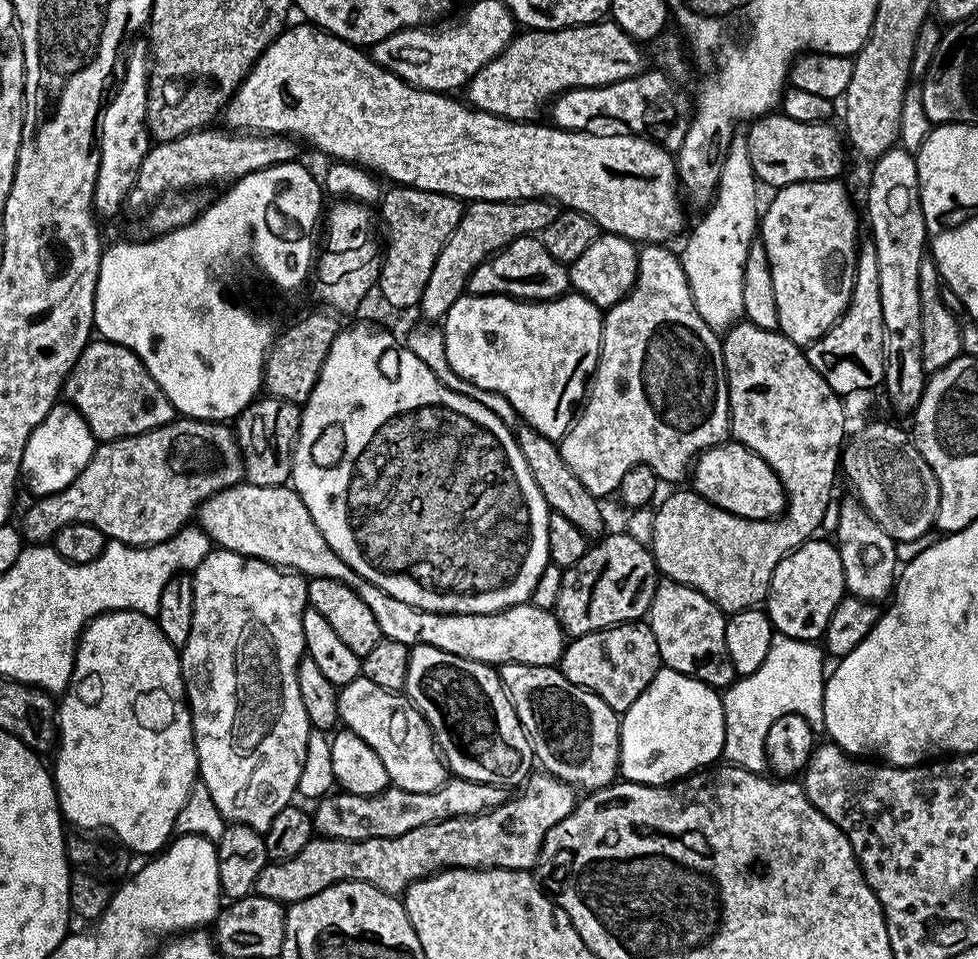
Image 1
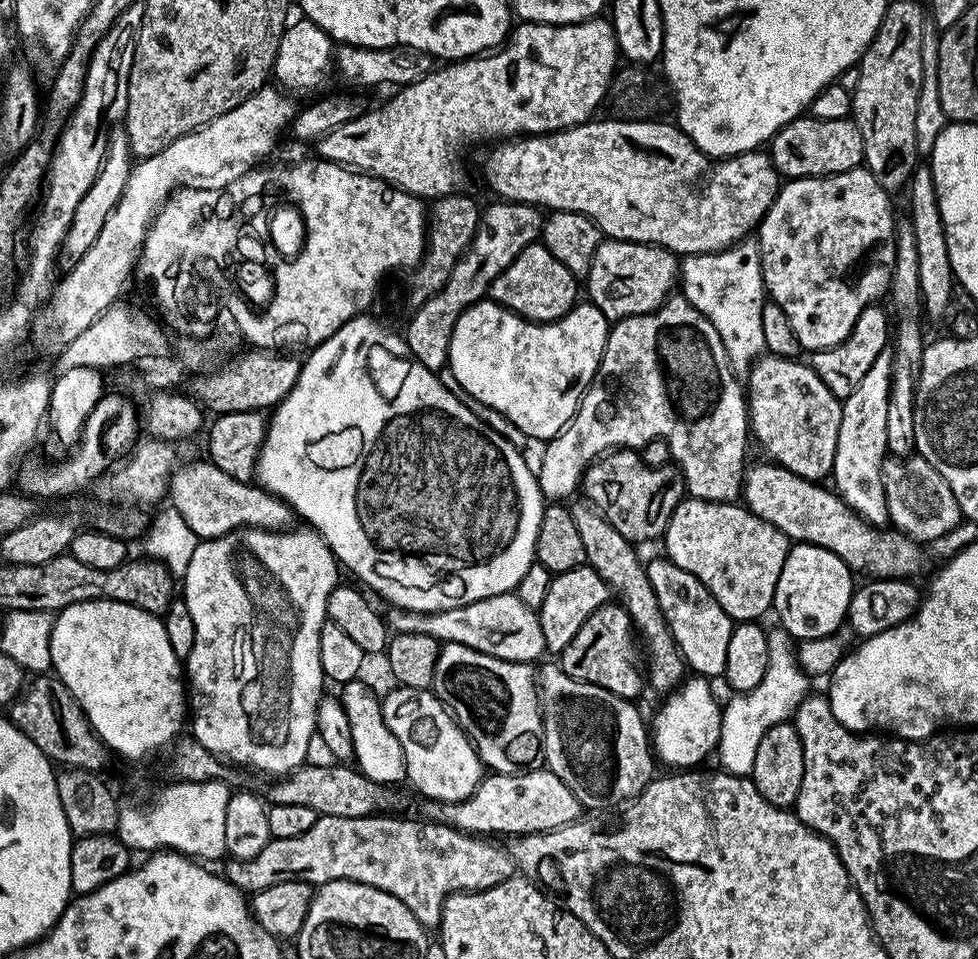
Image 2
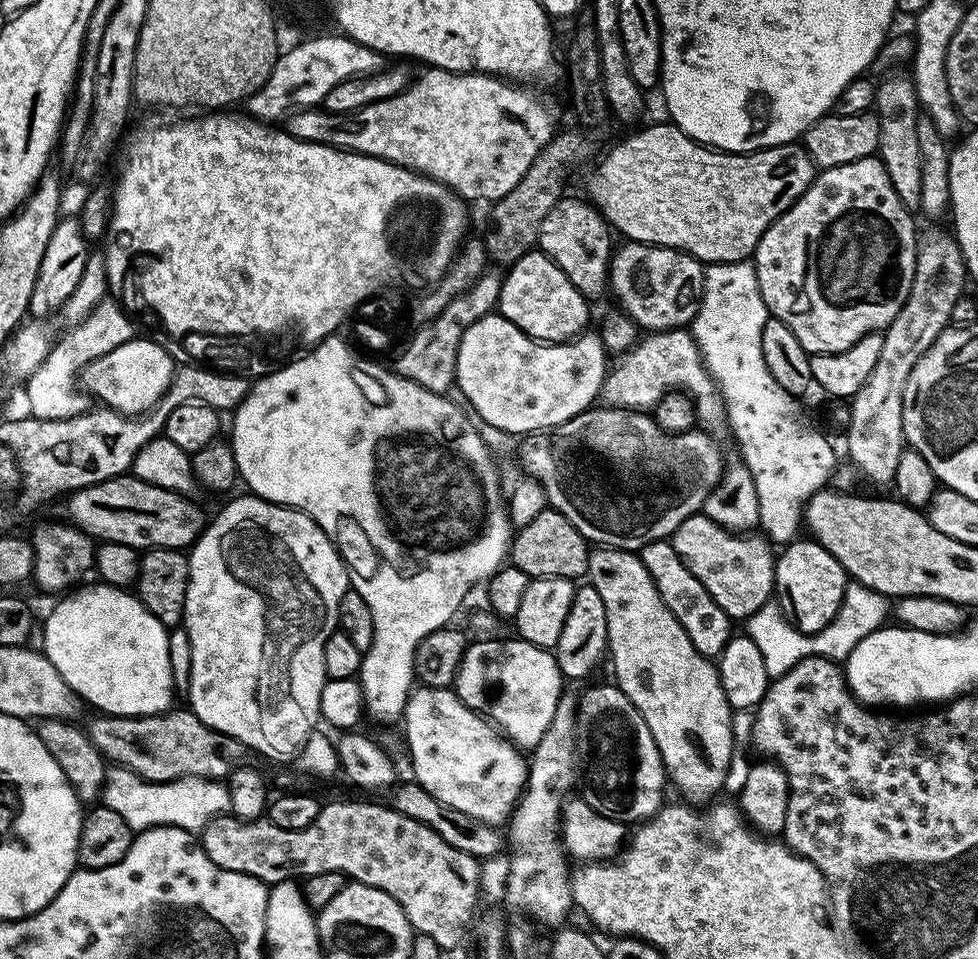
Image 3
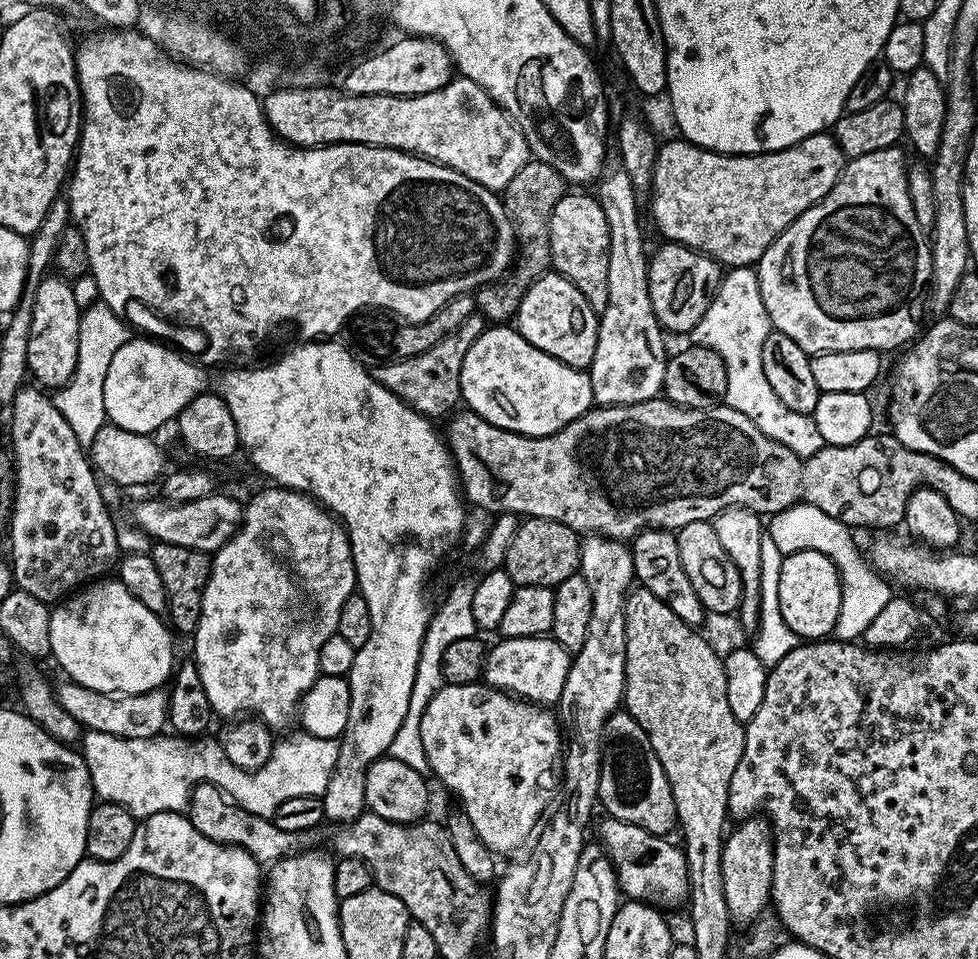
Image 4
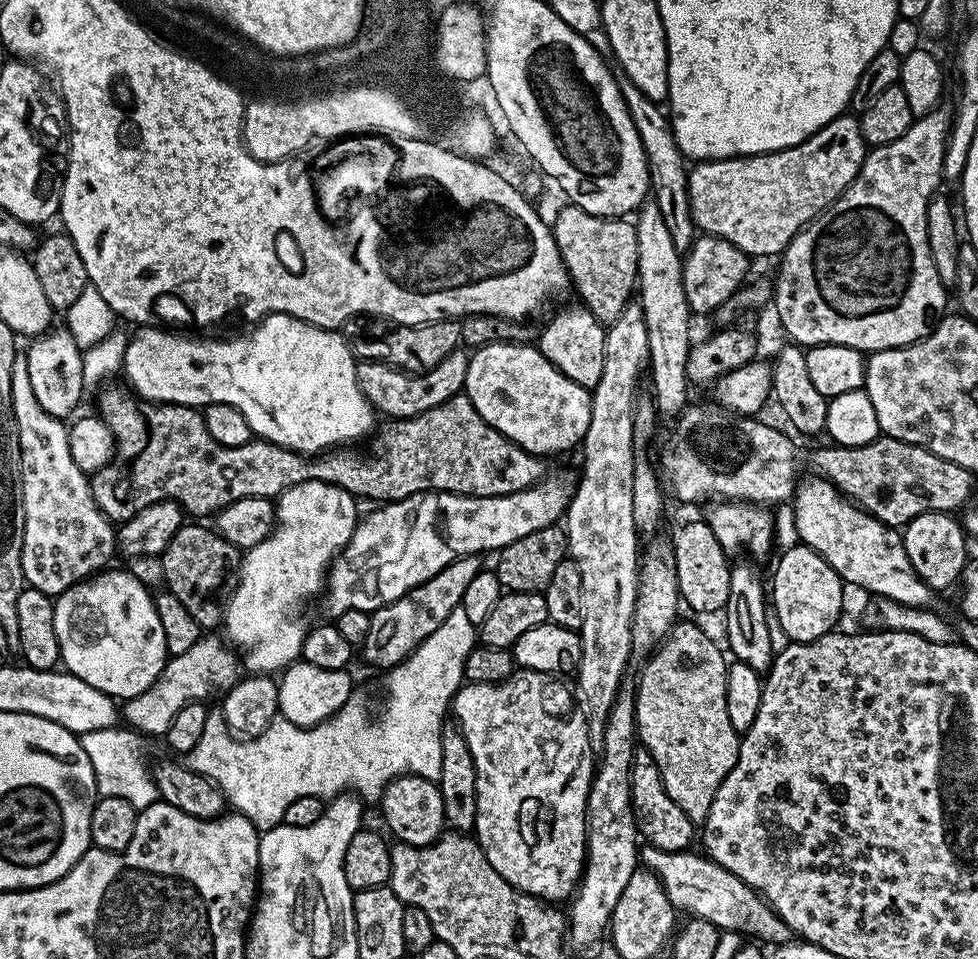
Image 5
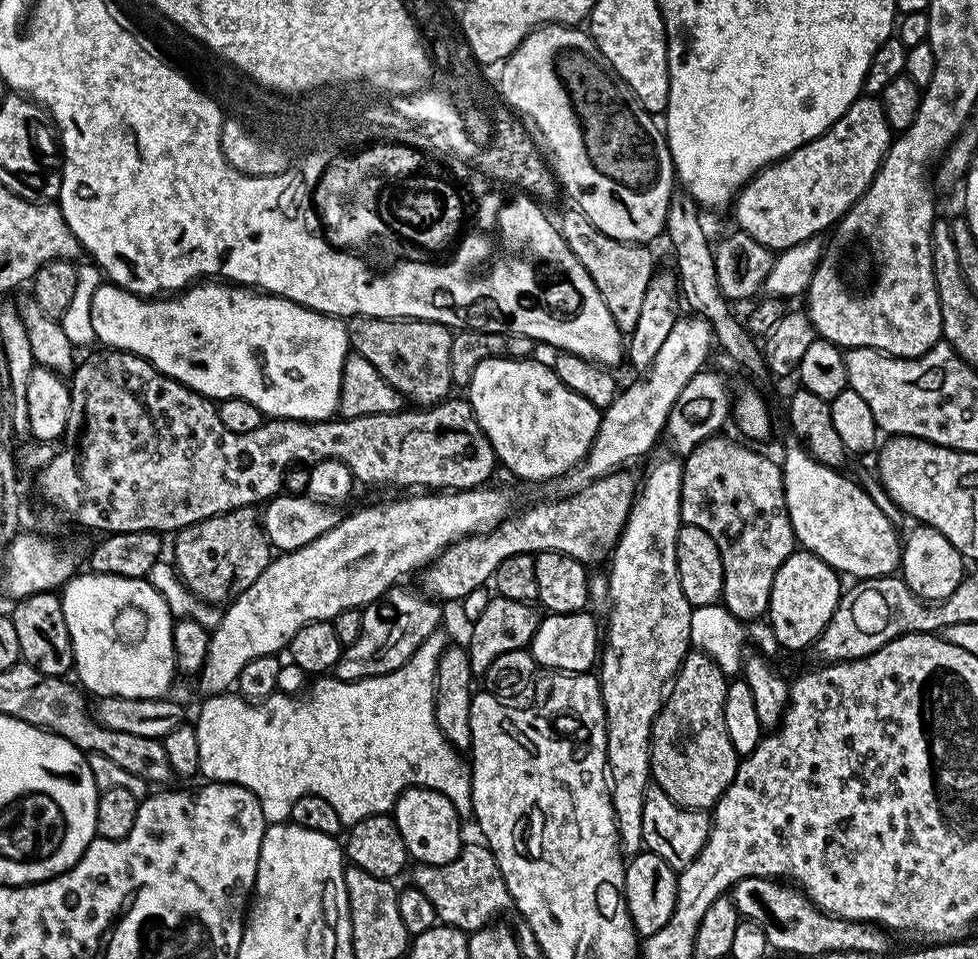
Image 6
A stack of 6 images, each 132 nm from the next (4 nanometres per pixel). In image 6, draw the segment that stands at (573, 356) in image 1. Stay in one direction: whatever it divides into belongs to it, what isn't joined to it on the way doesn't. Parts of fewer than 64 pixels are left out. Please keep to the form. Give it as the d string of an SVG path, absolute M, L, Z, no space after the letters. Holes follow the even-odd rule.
M492 356L474 370L466 385L466 399L472 405L476 420L496 451L496 459L516 476L524 480L543 482L564 476L583 463L598 434L601 409L596 408L582 394L567 388L558 378L555 367L539 364L533 358L513 360L508 356Z

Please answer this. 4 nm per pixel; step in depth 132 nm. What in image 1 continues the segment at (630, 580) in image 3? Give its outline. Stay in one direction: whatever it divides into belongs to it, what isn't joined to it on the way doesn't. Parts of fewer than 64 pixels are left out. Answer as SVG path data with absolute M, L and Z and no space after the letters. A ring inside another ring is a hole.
M527 426L517 427L514 435L522 450L522 458L526 458L526 462L530 466L530 474L534 478L538 490L542 490L544 501L547 502L549 509L562 514L562 518L570 518L570 522L574 522L574 526L578 526L585 536L599 537L605 531L605 529L603 530L604 516L600 513L601 501L590 495L586 486L582 486L582 482L578 482L574 470L570 470L570 466L566 466L560 453L559 443L538 434L538 430Z

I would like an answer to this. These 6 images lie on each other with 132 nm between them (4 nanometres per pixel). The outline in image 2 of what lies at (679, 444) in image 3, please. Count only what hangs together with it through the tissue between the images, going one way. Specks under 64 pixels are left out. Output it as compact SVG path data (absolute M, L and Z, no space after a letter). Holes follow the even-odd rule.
M612 450L593 460L584 470L583 490L583 499L604 516L622 538L633 542L663 537L672 512L686 496L679 467L651 468L632 450Z

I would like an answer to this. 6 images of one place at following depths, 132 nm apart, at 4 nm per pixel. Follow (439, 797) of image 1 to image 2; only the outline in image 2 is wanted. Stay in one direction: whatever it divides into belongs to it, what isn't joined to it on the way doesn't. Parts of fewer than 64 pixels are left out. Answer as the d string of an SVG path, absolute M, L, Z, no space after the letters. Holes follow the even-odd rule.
M536 766L522 772L492 772L485 775L468 798L460 800L457 804L428 802L425 805L423 815L429 821L450 824L453 828L459 828L461 832L485 838L500 838L500 835L508 836L507 838L519 838L533 832L549 832L555 828L572 824L582 816L582 806L578 798L574 798L570 786L566 786L566 782L558 778L558 774L548 771L544 766Z

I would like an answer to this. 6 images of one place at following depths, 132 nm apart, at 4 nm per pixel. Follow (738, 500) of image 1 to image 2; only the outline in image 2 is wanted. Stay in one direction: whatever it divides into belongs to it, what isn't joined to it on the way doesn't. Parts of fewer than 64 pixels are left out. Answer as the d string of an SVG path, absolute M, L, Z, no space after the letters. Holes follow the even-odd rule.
M779 462L756 464L744 473L742 500L748 511L782 530L789 541L822 546L830 554L838 554L853 573L860 575L861 572L864 578L915 577L915 572L924 564L924 552L920 549L923 547L904 532L881 530L877 525L867 524L831 487L824 486L786 470Z

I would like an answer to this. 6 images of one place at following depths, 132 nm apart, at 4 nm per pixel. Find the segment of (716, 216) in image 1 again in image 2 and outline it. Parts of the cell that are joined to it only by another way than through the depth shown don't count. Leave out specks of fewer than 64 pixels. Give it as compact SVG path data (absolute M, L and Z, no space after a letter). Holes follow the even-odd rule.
M745 238L721 252L685 256L678 264L678 284L688 303L695 306L718 330L733 373L744 374L765 351L762 338L762 306L766 302L764 275L760 265L760 245Z

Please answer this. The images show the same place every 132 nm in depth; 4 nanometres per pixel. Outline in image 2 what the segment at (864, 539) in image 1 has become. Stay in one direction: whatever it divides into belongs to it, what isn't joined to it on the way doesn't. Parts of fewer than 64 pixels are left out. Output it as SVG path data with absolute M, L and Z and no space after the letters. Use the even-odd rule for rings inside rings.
M885 347L870 370L866 370L862 382L854 386L849 396L842 400L842 426L838 426L838 446L834 450L834 466L830 473L831 483L836 495L843 498L846 506L854 510L867 524L884 526L889 523L888 507L886 506L886 490L882 486L882 466L889 455L886 442L886 413L890 410L890 382L892 381L892 354L891 347Z

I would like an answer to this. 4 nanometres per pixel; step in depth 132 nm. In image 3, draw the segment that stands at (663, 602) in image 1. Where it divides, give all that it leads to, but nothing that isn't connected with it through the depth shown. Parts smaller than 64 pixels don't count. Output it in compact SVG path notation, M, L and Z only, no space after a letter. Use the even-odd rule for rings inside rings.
M655 540L645 548L641 548L638 555L646 566L650 578L658 586L658 594L662 594L662 602L666 602L670 614L674 614L674 618L682 622L682 630L690 634L690 642L694 642L694 650L709 658L719 657L730 639L730 631L728 632L730 618L722 610L722 606L718 606L714 598L710 598L706 586L702 586L702 582L698 582L694 574L690 574L682 558L678 558L672 543L668 540Z

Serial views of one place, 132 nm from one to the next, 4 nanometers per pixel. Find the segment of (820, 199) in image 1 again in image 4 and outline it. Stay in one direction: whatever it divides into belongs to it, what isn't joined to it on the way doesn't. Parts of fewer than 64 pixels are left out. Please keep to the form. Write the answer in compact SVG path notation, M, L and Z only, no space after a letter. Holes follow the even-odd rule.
M897 146L886 150L874 150L874 154L862 154L858 158L848 160L844 169L840 171L838 182L834 182L830 194L822 197L817 204L811 204L764 251L762 258L755 265L758 286L762 290L762 302L766 306L766 314L770 318L773 329L786 334L786 338L794 338L794 342L798 342L798 346L802 346L804 352L815 354L817 352L845 352L846 350L874 350L887 354L891 348L903 349L921 331L920 319L924 316L924 308L926 312L926 293L929 291L932 279L932 250L929 237L922 230L922 226L918 226L918 218L914 218L914 206L910 206L910 190L908 189L910 160L909 157L904 157L902 149L903 147Z

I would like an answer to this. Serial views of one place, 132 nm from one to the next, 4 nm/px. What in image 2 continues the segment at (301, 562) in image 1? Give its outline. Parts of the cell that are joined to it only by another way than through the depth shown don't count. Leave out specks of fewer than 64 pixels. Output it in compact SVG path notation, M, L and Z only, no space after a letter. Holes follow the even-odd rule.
M201 458L193 464L181 463L172 477L168 479L167 499L171 507L182 514L186 526L194 530L200 540L212 540L232 532L235 528L266 528L269 530L284 530L293 523L294 513L283 500L265 492L255 483L243 484L230 474L222 474L218 466L207 459ZM512 592L441 612L406 612L395 606L387 610L386 623L395 634L430 634L430 638L444 644L470 646L470 650L519 664L532 664L545 655L537 609L526 606L526 602L519 600Z

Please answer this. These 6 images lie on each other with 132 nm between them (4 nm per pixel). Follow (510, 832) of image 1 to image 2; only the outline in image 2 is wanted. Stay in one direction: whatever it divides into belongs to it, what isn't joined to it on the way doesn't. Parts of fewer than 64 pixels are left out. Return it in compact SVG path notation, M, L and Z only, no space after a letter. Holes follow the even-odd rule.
M377 814L362 818L334 818L317 816L314 826L298 838L278 838L262 846L262 854L252 860L229 859L222 869L231 884L245 894L260 892L266 886L278 886L278 882L301 880L319 886L331 880L353 880L366 886L374 886L402 902L418 918L425 929L439 925L444 900L454 892L481 892L490 886L506 882L516 872L511 851L499 848L497 841L453 828L450 824L429 822L427 819L403 820L400 814Z

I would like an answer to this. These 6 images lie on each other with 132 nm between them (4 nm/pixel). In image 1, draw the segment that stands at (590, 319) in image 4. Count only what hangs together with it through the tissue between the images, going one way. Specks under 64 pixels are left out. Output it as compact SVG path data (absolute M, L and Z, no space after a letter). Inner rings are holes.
M529 234L519 236L514 242L510 242L505 248L501 248L487 260L482 262L482 266L478 266L470 274L467 295L470 296L512 296L515 300L556 300L559 296L565 295L569 291L568 268L562 262L555 260L550 254L550 250L546 250L546 246L535 235Z

